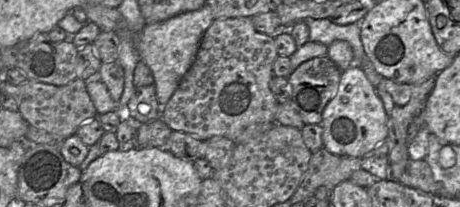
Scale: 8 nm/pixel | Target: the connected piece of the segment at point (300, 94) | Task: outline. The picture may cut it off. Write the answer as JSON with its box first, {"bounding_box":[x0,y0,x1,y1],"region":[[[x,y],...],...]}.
{"bounding_box":[289,55,341,125],"region":[[[327,55],[303,62],[289,76],[291,98],[305,125],[322,123],[324,110],[338,91],[341,73]]]}

